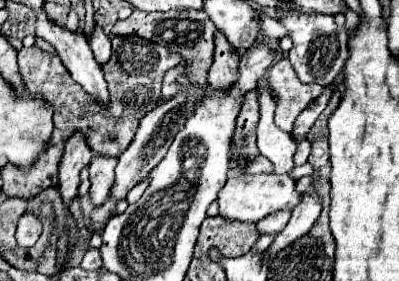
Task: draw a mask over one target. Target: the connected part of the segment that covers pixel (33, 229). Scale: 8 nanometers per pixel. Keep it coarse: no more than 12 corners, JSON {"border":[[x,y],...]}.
{"border":[[32,213],[20,217],[16,241],[32,247],[42,233],[42,223]]}

